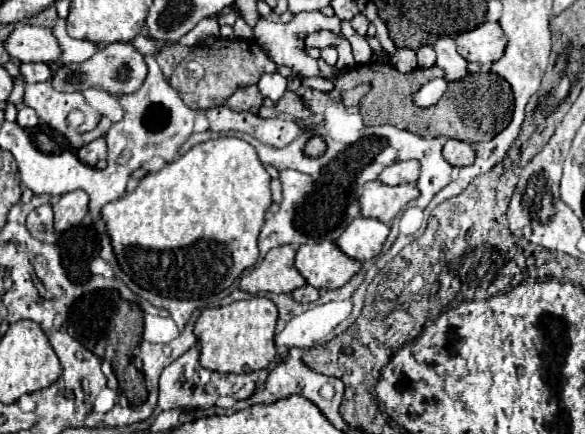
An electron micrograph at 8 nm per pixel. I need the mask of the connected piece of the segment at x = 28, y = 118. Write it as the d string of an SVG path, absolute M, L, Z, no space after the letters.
M20 108L18 112L18 118L16 118L16 124L22 126L22 128L36 128L38 126L38 116L32 108Z

